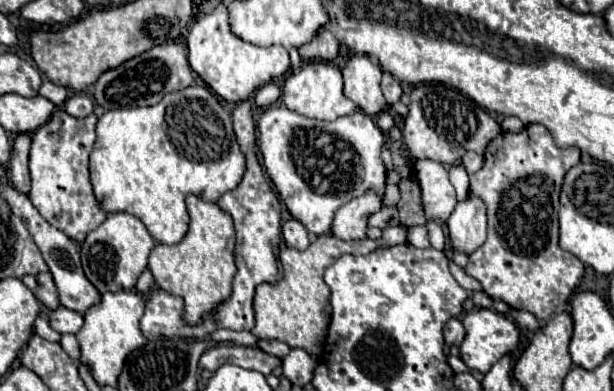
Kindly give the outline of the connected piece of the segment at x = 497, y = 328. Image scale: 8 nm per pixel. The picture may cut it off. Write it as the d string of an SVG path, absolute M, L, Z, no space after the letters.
M479 308L479 310L467 312L467 314L461 318L461 322L463 322L467 334L465 334L465 340L463 340L461 348L459 348L459 356L461 356L461 360L467 364L467 368L477 370L477 372L481 372L481 374L487 374L489 368L491 368L501 356L513 352L513 350L517 348L517 344L519 344L519 330L517 330L517 326L515 326L509 318L505 318L505 316L501 316L501 314L493 312L493 310Z

